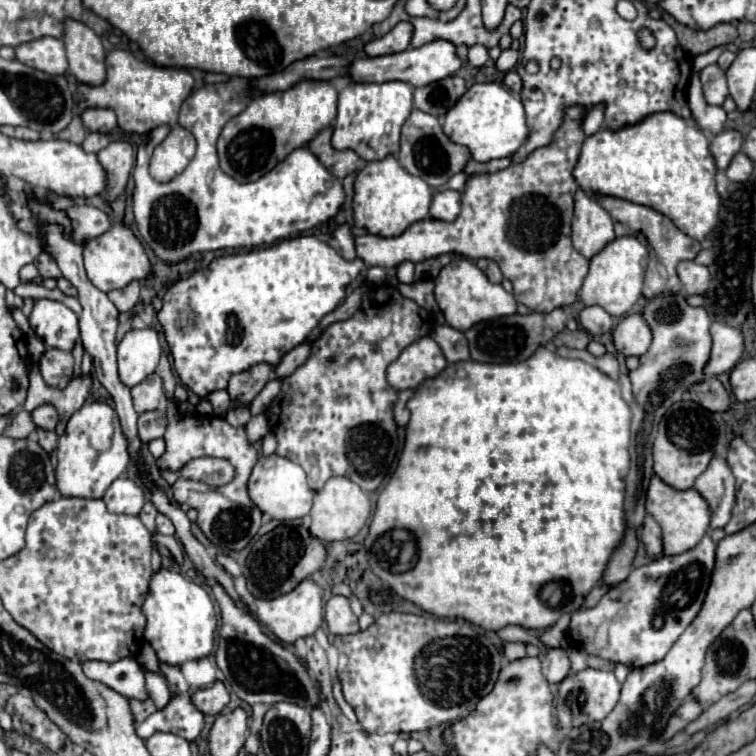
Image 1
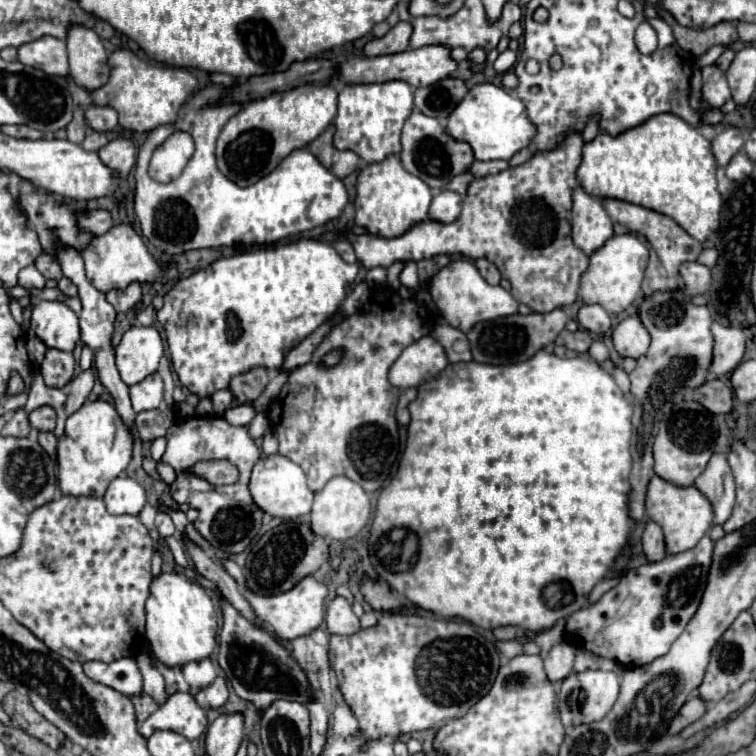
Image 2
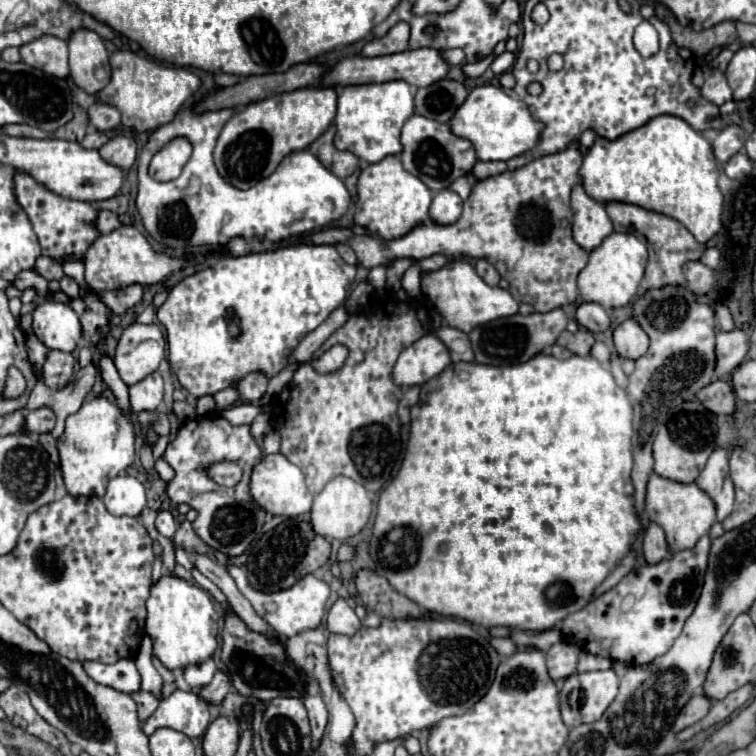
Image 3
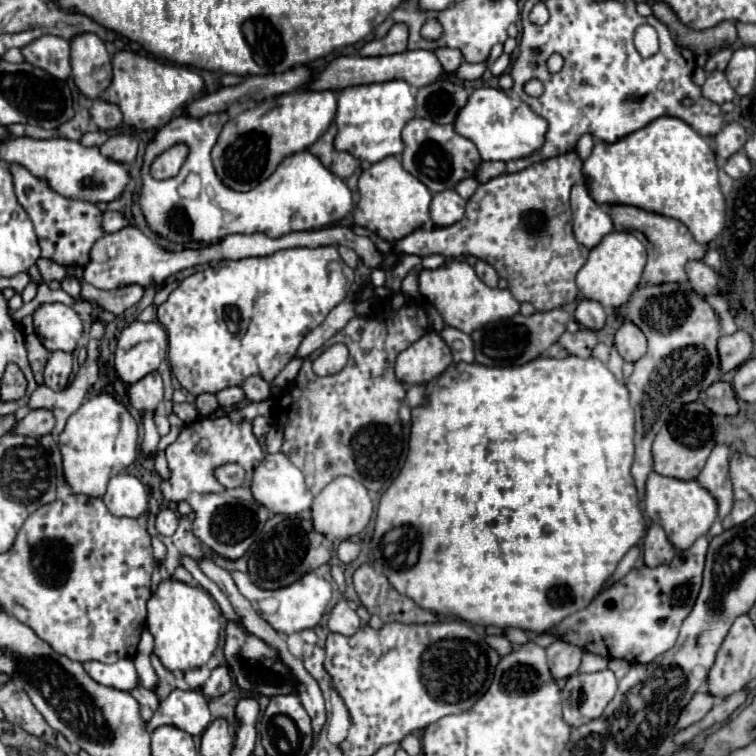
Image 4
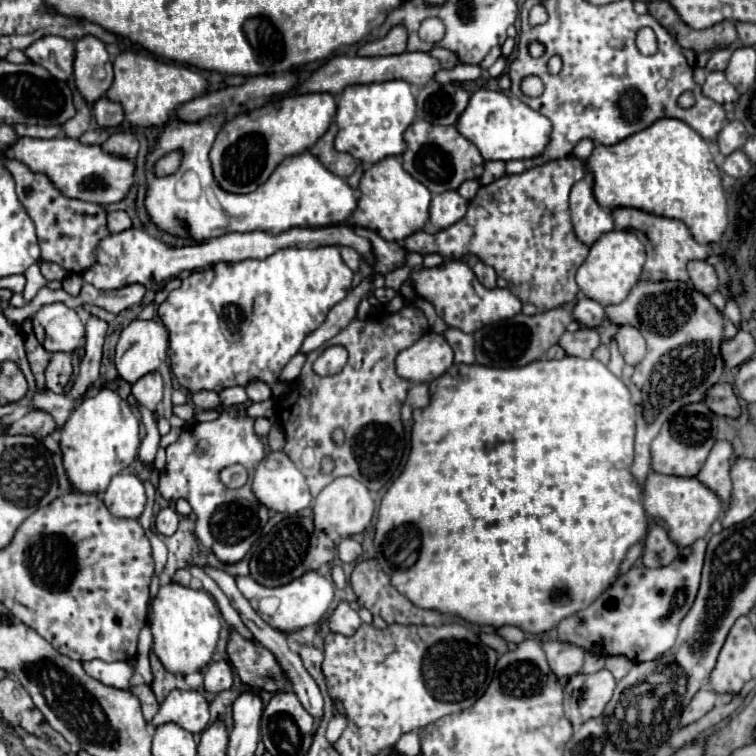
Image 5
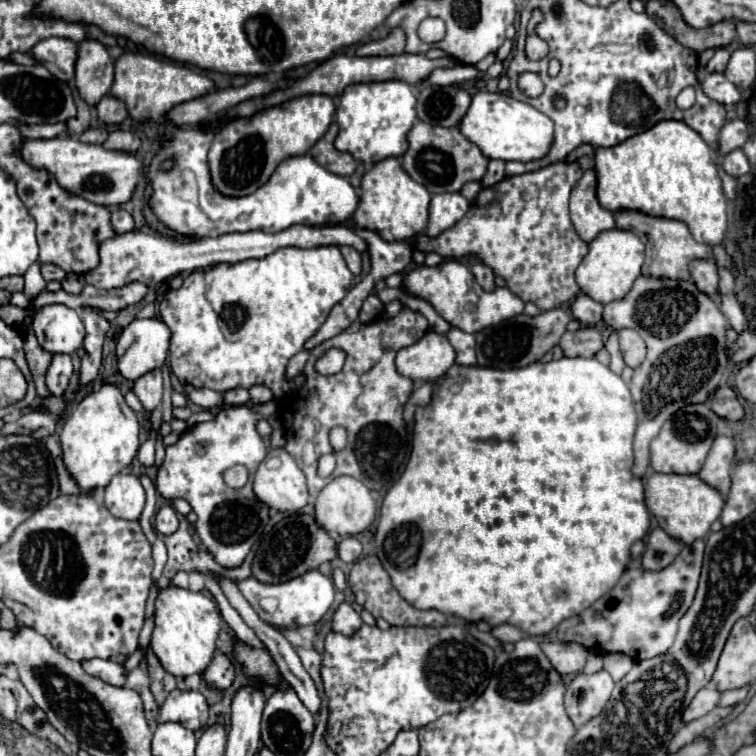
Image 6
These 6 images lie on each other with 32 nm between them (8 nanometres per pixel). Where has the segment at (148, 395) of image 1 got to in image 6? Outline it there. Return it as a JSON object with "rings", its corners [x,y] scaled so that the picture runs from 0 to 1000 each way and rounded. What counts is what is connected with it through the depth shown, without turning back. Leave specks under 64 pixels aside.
{"rings":[[[201,489],[201,492],[193,492],[190,497],[185,497],[180,505],[177,505],[177,521],[183,524],[183,529],[188,532],[188,537],[201,545],[212,529],[214,529],[214,495],[212,489]]]}

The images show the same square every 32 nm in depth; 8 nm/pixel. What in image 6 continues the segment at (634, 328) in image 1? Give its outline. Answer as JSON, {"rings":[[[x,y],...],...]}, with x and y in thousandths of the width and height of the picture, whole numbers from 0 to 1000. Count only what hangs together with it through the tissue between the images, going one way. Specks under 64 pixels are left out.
{"rings":[[[831,434],[820,437],[817,442],[820,442],[820,466],[823,466],[825,479],[833,487],[844,487],[854,471],[854,455],[852,455],[849,444],[839,437],[831,437]]]}

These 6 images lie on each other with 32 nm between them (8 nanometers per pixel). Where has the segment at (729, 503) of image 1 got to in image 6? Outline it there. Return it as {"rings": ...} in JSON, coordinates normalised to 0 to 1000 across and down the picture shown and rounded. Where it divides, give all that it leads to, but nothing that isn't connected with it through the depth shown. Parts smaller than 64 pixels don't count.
{"rings":[[[950,577],[937,598],[937,606],[931,611],[931,619],[923,624],[923,630],[937,638],[939,643],[950,646],[958,656],[966,648],[966,619],[974,601],[971,579],[966,577]]]}

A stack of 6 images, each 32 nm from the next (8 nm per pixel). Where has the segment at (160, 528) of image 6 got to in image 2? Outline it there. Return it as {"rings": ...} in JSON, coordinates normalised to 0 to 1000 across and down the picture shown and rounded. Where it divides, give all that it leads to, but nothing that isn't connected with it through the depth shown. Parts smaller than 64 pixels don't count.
{"rings":[[[209,677],[209,683],[206,683],[206,698],[209,698],[209,704],[212,704],[214,709],[228,709],[228,706],[233,706],[230,690],[228,690],[228,685],[225,685],[220,677]]]}

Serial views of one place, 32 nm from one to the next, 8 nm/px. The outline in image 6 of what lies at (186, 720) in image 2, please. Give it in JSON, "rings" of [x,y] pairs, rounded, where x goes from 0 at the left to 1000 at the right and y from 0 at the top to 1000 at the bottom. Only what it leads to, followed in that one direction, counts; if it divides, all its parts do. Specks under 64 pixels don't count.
{"rings":[[[230,913],[212,937],[212,955],[238,955],[251,966],[272,960],[275,929],[265,915]]]}

